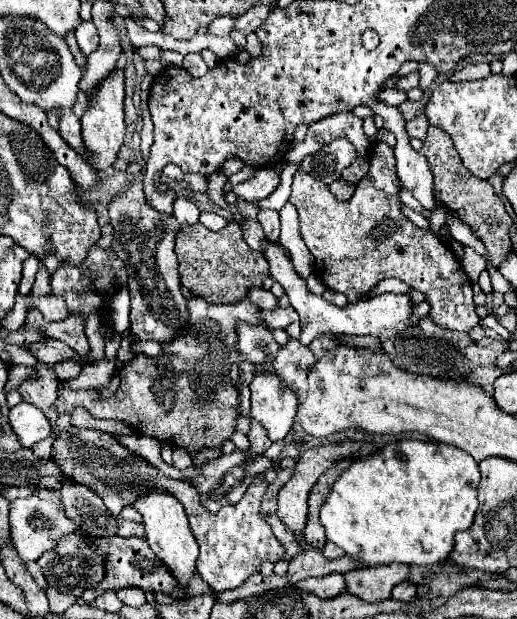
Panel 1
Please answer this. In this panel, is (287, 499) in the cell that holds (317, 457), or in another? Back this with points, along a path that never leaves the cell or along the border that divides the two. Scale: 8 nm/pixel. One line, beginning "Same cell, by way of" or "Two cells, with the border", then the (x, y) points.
Same cell, by way of (300, 478)

